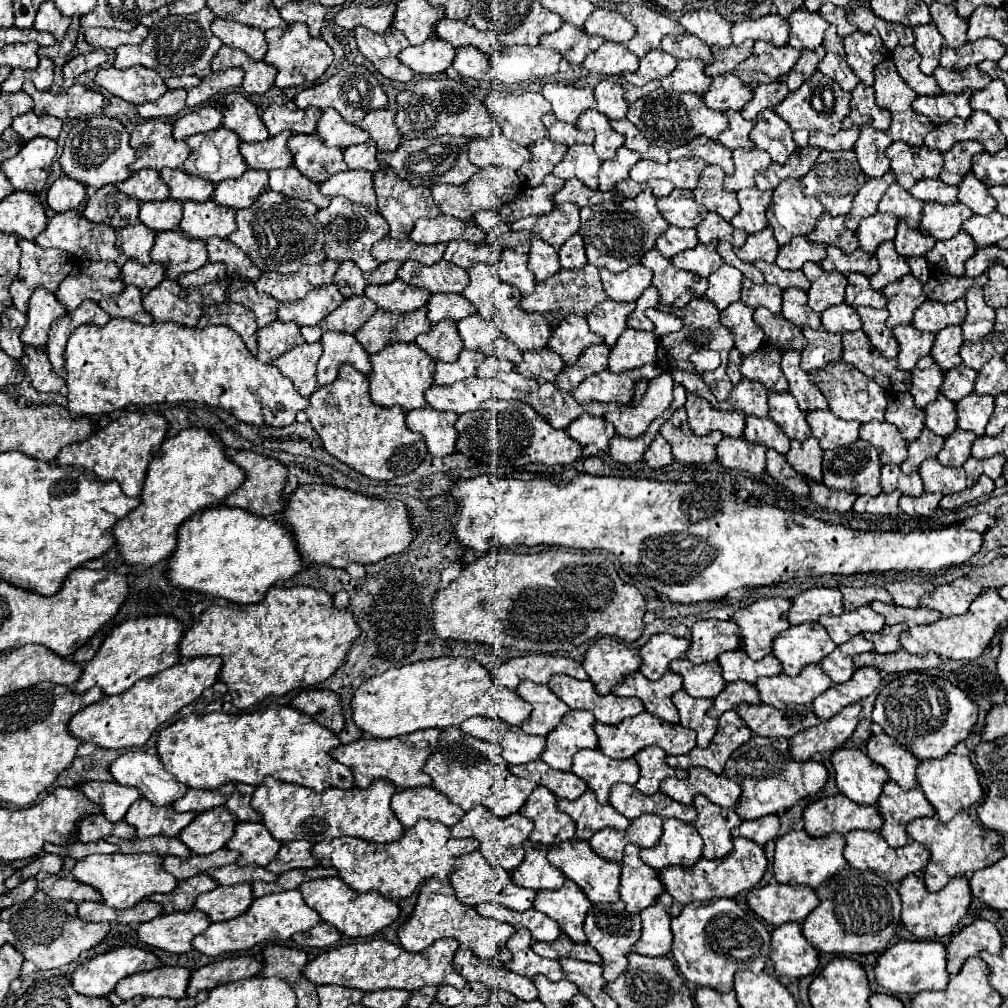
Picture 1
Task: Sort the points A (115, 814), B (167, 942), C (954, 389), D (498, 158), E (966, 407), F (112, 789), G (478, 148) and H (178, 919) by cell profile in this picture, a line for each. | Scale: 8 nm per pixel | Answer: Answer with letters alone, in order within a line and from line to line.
A F
B H
C
D G
E

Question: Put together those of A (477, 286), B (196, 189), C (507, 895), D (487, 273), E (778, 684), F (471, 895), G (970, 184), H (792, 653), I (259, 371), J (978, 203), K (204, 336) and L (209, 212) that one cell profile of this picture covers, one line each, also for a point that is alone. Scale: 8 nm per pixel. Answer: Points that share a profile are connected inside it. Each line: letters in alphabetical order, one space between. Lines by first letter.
A D
B
C F
E
G J
H
I K
L

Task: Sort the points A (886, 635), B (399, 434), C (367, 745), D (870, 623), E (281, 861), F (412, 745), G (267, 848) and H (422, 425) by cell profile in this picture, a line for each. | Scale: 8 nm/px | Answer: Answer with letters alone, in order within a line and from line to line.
A
B
C F
D
E
G
H

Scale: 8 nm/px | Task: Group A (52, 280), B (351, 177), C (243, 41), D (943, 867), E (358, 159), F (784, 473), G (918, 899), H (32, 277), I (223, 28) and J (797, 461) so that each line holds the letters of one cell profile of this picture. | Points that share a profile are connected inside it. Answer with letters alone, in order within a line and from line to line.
A H
B
C I
D
E
F
G
J

